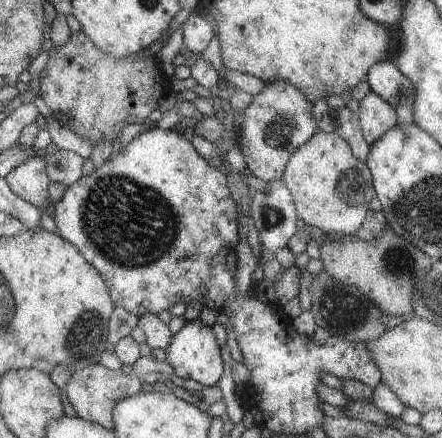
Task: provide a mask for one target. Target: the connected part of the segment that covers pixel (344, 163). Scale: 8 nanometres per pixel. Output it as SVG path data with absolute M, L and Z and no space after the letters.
M320 130L295 150L282 180L292 192L295 206L307 226L319 228L327 235L360 236L371 202L376 198L374 178L370 167L354 154L346 139Z

